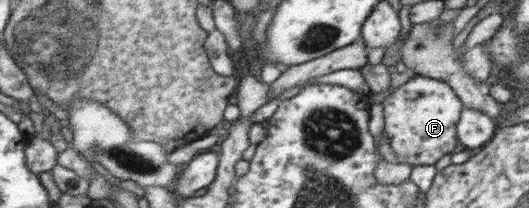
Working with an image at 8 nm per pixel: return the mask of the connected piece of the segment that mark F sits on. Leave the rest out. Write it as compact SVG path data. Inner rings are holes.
M415 75L389 93L381 102L384 118L382 132L388 138L395 163L411 167L433 165L443 154L455 148L455 122L460 118L463 104L448 83Z

